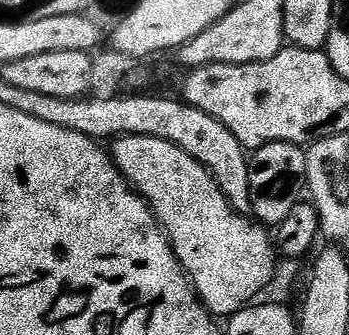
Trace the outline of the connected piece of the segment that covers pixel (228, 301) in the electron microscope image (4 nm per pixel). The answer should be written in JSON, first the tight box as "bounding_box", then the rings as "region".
{"bounding_box":[109,135,277,317],"region":[[[135,135],[116,138],[110,145],[109,154],[115,160],[115,168],[151,207],[203,306],[215,317],[230,317],[252,306],[254,298],[271,287],[275,275],[277,252],[268,228],[236,212],[214,176],[177,145],[157,137]]]}

